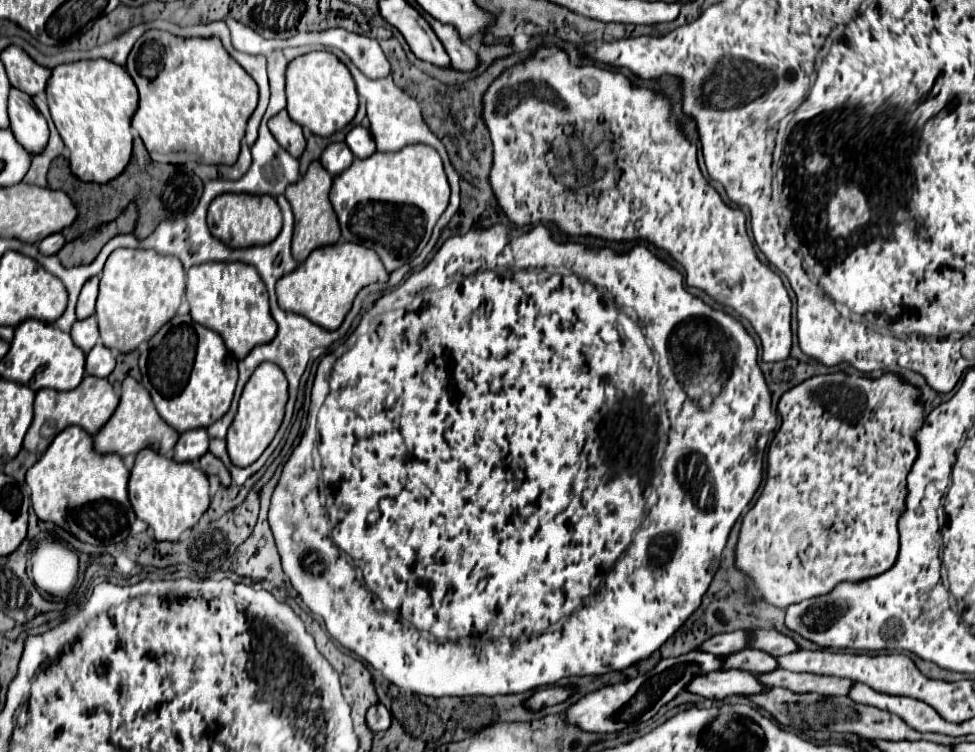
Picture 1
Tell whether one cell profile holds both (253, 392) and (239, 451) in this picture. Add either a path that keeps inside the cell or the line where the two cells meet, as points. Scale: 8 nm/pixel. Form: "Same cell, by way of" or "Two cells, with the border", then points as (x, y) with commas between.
Same cell, by way of (250, 441)

